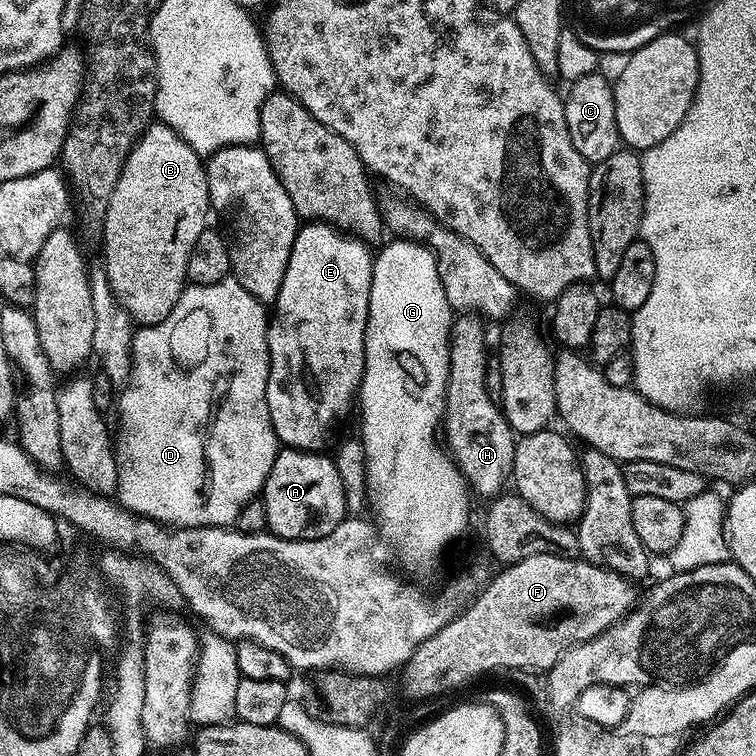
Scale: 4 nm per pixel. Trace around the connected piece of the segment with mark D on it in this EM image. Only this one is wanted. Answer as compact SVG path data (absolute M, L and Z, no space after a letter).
M229 278L213 284L192 284L185 287L178 298L174 310L162 322L141 327L134 336L133 380L132 390L119 397L118 408L124 411L124 424L128 427L128 445L122 448L123 460L118 474L118 486L115 495L119 503L137 516L149 516L159 520L165 526L177 528L227 528L235 525L238 510L246 506L246 502L257 499L263 493L264 483L270 474L270 466L274 466L274 458L278 451L276 431L270 422L270 410L266 402L266 386L268 385L268 321L270 312L260 303L250 290L241 286L235 278Z

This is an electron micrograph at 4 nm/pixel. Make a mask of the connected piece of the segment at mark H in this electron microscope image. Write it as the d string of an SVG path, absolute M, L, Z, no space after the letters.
M460 314L453 319L442 440L469 489L475 495L477 492L480 496L492 498L503 489L500 487L504 483L509 483L518 436L508 424L501 405L492 400L486 390L486 366L490 353L484 327L485 321L475 314Z

